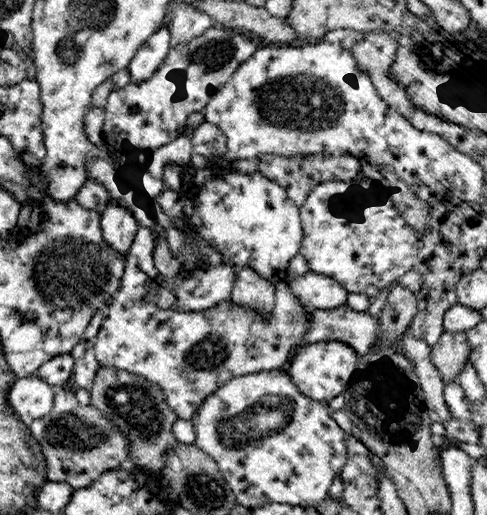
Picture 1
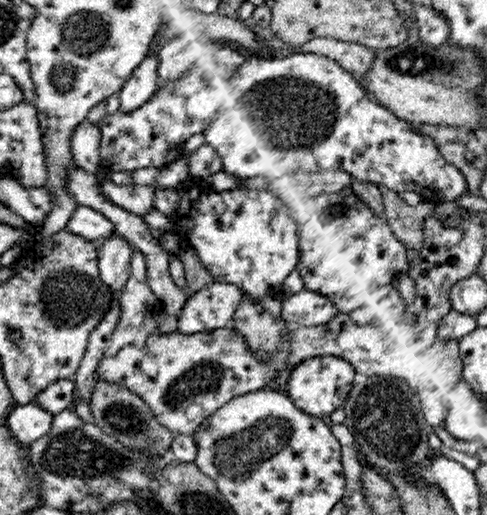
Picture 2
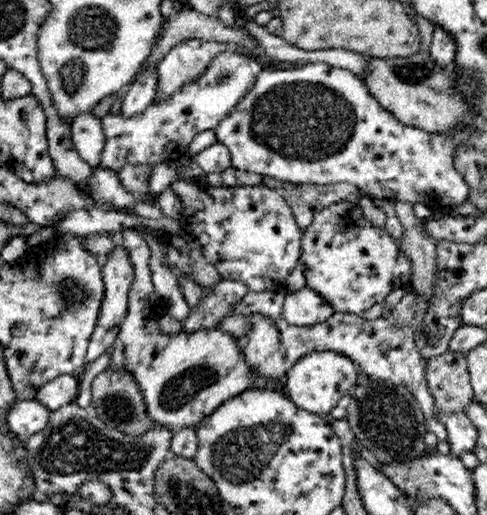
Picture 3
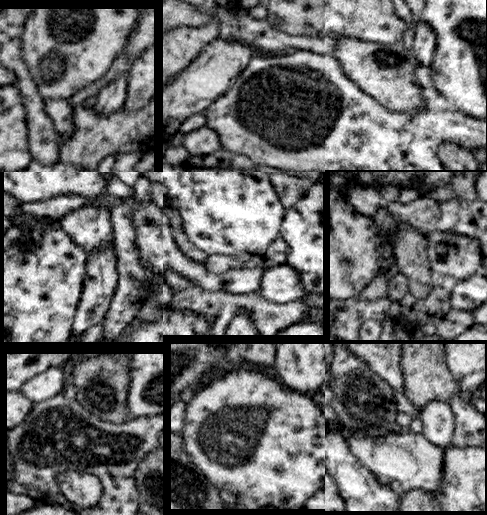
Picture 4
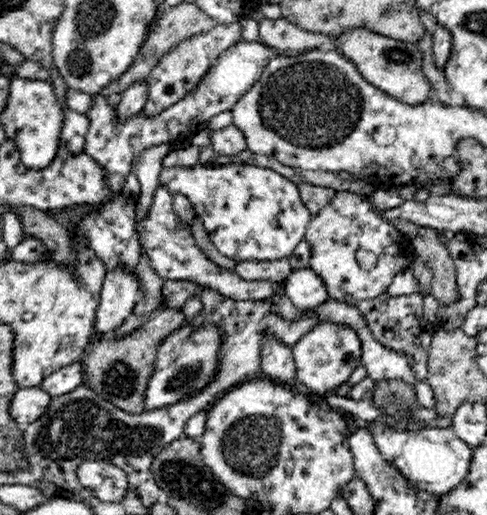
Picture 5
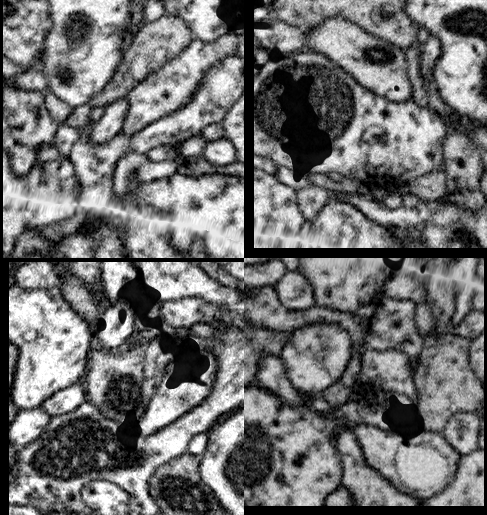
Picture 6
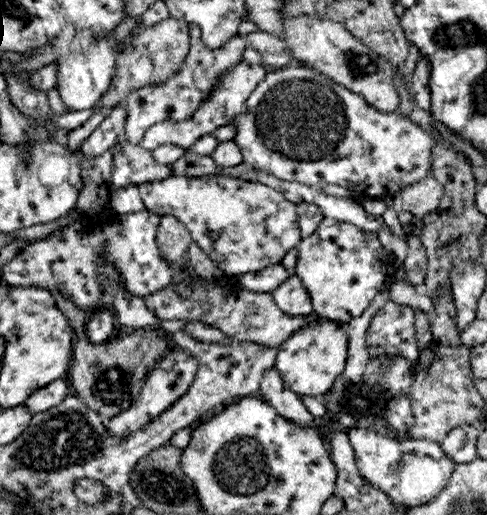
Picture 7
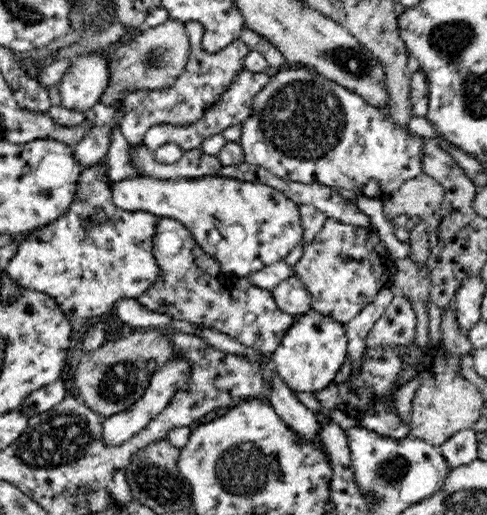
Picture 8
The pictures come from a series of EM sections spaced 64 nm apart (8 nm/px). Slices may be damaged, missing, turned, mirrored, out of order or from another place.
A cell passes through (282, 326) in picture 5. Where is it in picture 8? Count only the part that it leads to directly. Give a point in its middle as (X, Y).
(62, 461)

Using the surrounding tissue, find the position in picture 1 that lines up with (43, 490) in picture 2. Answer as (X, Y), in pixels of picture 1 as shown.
(42, 465)

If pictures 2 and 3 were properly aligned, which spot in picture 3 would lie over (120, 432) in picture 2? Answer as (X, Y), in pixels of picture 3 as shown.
(121, 428)

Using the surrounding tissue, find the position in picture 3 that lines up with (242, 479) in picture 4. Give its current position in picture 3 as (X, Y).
(255, 501)

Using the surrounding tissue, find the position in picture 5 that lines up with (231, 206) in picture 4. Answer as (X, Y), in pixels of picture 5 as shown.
(255, 214)

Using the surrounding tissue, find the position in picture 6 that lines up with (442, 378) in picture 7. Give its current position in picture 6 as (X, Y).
(444, 371)

